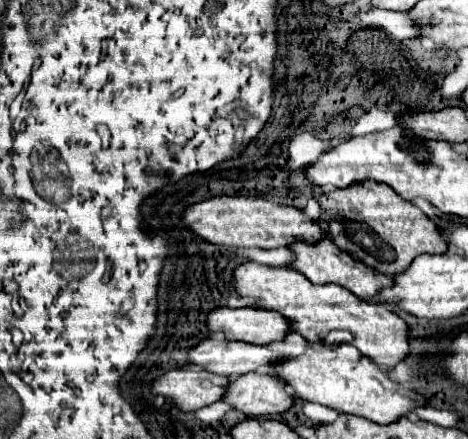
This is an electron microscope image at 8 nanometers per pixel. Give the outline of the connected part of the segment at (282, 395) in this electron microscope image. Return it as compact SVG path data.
M269 366L231 382L229 394L225 394L223 400L233 404L249 418L283 414L295 402L287 388L287 382Z

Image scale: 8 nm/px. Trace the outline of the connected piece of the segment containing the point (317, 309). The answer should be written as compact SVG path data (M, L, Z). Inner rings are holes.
M247 262L235 270L233 286L241 296L257 296L265 310L285 314L285 318L293 322L293 330L309 342L323 342L331 330L349 330L355 336L351 344L385 370L395 368L411 352L409 326L397 314L389 312L381 304L369 304L337 284L317 286L311 284L297 270L271 268L257 262Z

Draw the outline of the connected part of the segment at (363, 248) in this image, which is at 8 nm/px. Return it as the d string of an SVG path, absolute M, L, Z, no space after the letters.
M379 182L349 186L349 190L323 192L317 200L323 206L319 224L333 236L333 242L383 274L397 276L405 272L419 254L447 252L447 240L437 230L437 224L415 204L405 202L399 194L393 194L393 188L381 186Z

